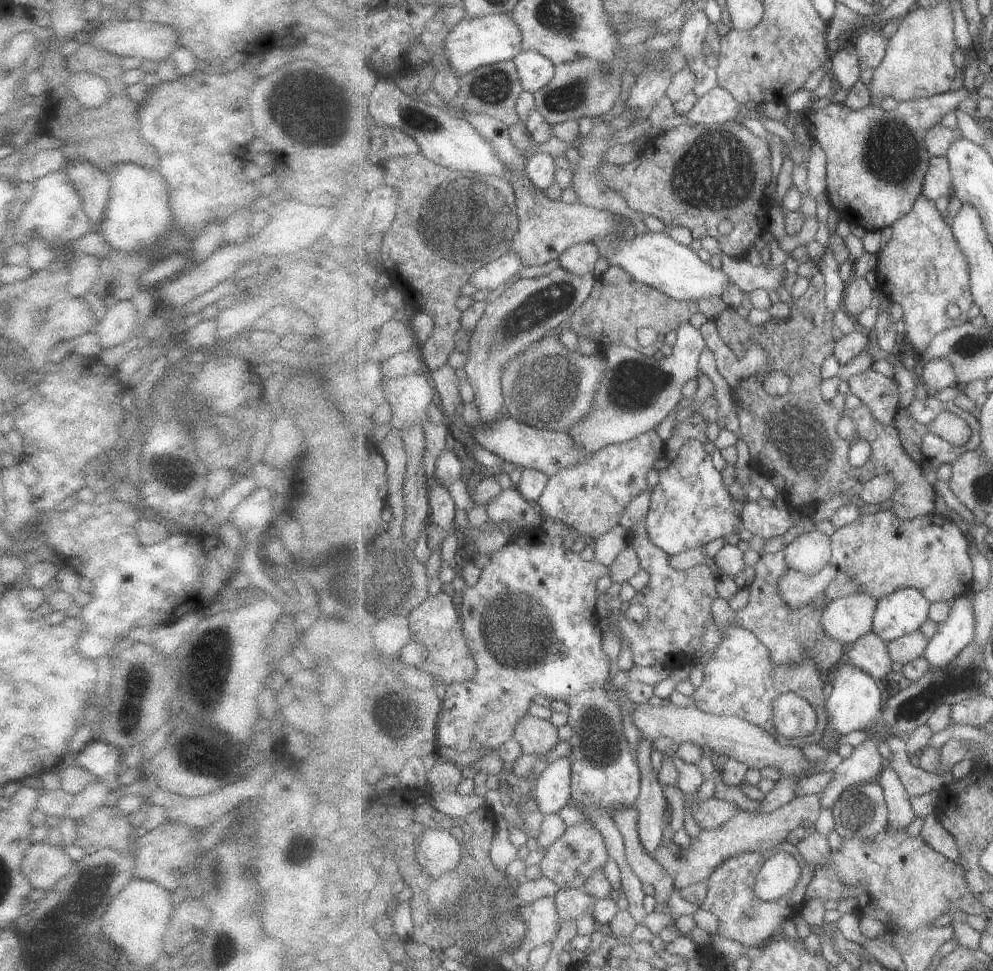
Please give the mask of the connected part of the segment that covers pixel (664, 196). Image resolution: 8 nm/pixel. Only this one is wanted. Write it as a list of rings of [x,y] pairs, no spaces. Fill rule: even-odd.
[[[736,120],[713,124],[683,123],[649,140],[643,146],[643,154],[635,162],[627,165],[603,163],[598,172],[602,183],[620,192],[628,205],[639,214],[651,214],[665,225],[685,226],[693,238],[702,240],[708,236],[713,237],[719,242],[721,253],[733,258],[745,258],[749,248],[755,246],[757,238],[768,230],[773,200],[765,194],[765,188],[773,178],[771,144],[765,137],[755,136]],[[723,220],[729,220],[732,224],[731,234],[721,234],[719,224]]]

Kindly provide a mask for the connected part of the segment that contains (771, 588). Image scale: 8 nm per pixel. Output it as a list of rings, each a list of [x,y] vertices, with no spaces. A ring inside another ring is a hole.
[[[784,549],[774,553],[766,553],[755,564],[755,576],[748,586],[750,601],[733,614],[733,622],[745,627],[760,637],[761,642],[770,650],[775,667],[787,663],[800,663],[805,656],[813,656],[814,661],[823,674],[828,675],[841,660],[845,645],[831,638],[824,629],[822,618],[824,608],[831,600],[824,594],[825,605],[817,610],[813,602],[800,609],[792,609],[778,594],[778,580],[786,573],[788,564]]]

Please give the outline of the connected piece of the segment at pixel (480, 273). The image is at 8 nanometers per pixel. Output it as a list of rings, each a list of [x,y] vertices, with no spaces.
[[[505,253],[497,260],[479,267],[471,276],[470,282],[479,291],[492,291],[512,279],[525,267],[521,259],[513,253]]]

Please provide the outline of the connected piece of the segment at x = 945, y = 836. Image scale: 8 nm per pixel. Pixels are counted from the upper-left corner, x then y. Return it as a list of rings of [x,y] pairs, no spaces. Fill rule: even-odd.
[[[936,814],[927,815],[924,818],[920,835],[931,848],[944,854],[947,858],[957,861],[960,857],[956,838],[942,825],[940,817],[937,817]]]

